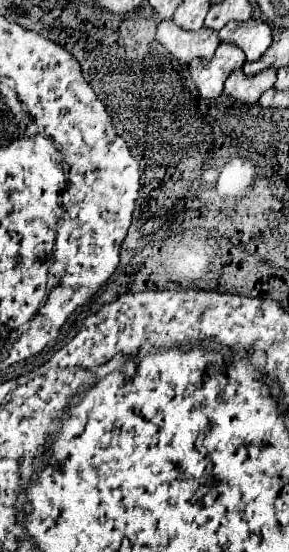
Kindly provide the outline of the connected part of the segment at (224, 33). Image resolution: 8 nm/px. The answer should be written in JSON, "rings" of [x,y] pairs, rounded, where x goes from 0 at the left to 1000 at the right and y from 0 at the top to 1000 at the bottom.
{"rings":[[[862,34],[848,42],[785,42],[758,56],[765,78],[799,78],[827,85],[855,111],[889,111],[938,82],[938,53],[903,34]]]}

